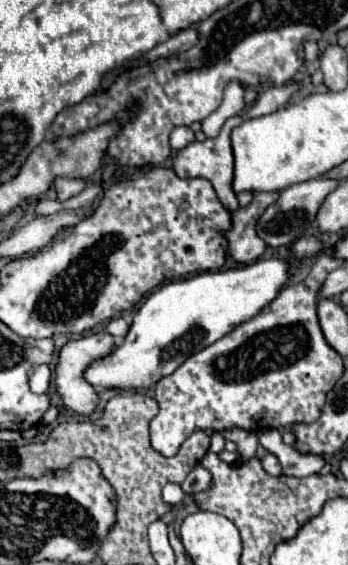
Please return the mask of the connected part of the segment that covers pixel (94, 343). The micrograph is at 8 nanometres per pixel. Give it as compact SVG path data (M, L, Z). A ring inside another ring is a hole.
M105 331L101 333L91 333L83 339L73 339L69 341L67 345L63 345L63 349L59 351L59 363L57 363L57 375L55 375L55 385L57 385L57 393L61 395L63 403L67 409L83 415L83 417L89 417L95 409L97 409L97 403L99 403L99 393L93 385L89 385L85 379L83 379L83 371L95 361L95 359L101 359L103 355L109 355L111 351L115 349L115 343L113 343L113 337Z

